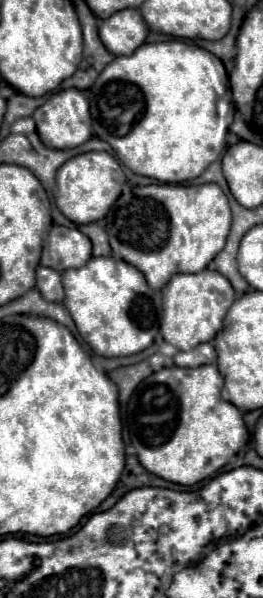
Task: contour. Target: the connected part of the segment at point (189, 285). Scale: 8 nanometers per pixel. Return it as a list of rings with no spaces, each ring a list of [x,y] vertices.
[[[201,270],[197,274],[175,274],[163,288],[163,318],[161,336],[177,350],[191,350],[197,344],[211,342],[223,326],[223,318],[235,300],[231,282],[215,270]]]

